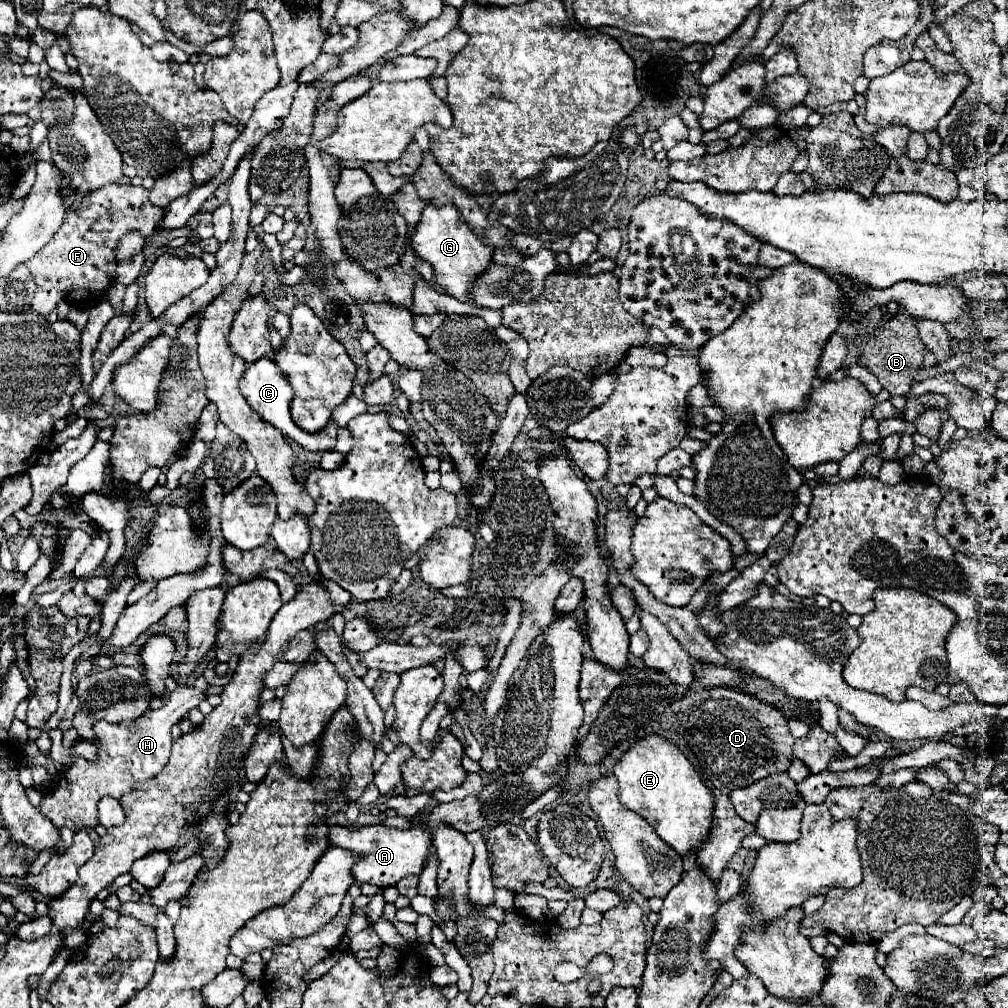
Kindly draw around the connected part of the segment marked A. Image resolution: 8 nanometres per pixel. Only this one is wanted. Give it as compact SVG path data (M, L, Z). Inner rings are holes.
M384 825L372 827L330 827L330 845L338 845L360 855L354 865L354 877L360 883L372 883L380 889L396 885L406 875L420 877L432 847L432 835L424 829L390 829Z

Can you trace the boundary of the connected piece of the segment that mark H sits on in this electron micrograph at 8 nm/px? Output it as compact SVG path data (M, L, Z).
M178 687L176 691L170 693L170 699L164 707L144 713L138 717L138 721L126 721L126 723L106 723L98 721L94 725L94 731L98 735L98 763L88 763L86 759L76 759L70 769L64 771L64 785L52 787L42 803L40 803L40 813L50 817L58 829L68 827L72 831L80 831L84 827L96 827L98 825L98 815L96 815L96 805L102 797L110 795L114 799L120 799L126 795L134 783L146 781L156 777L162 767L166 765L170 757L170 745L172 745L172 735L170 729L176 725L184 715L188 715L190 709L198 707L200 701L206 699L206 689L194 689L194 687Z

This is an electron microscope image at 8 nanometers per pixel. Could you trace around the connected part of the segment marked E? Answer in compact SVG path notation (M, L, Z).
M658 733L640 737L614 765L620 783L618 799L634 813L642 815L656 833L680 855L700 849L714 825L714 795L702 783L686 755Z

